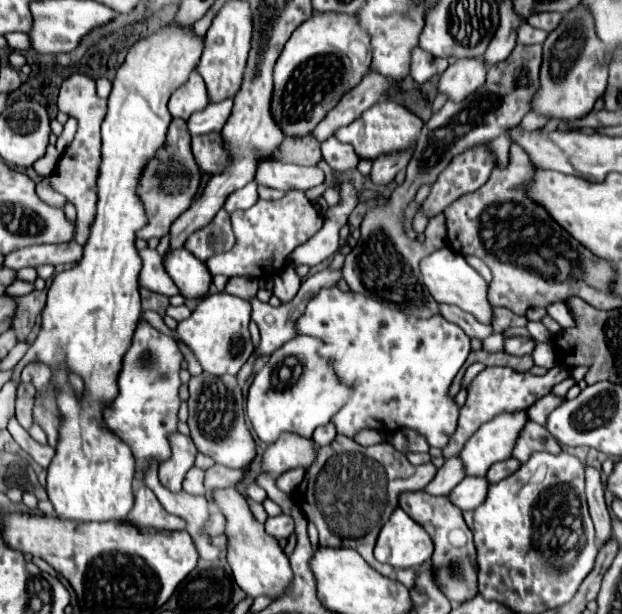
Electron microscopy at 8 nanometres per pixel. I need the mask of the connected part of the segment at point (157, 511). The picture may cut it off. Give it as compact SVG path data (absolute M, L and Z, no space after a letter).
M146 486L138 488L134 494L134 508L126 518L136 528L154 528L154 530L184 530L186 524L182 518L168 514L154 492Z

